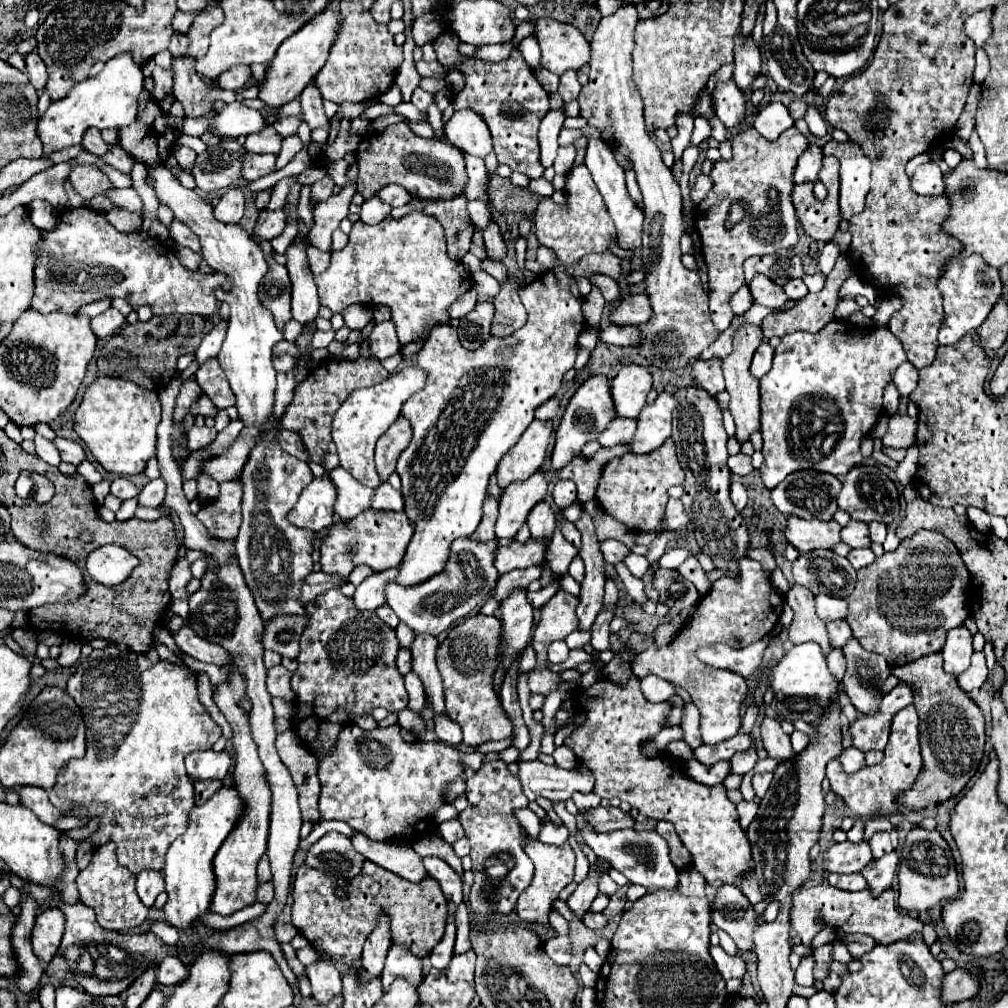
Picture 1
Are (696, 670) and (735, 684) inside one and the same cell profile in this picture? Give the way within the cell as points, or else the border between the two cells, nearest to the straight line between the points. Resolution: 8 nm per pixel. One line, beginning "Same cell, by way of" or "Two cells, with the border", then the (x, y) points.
Same cell, by way of (714, 684)

